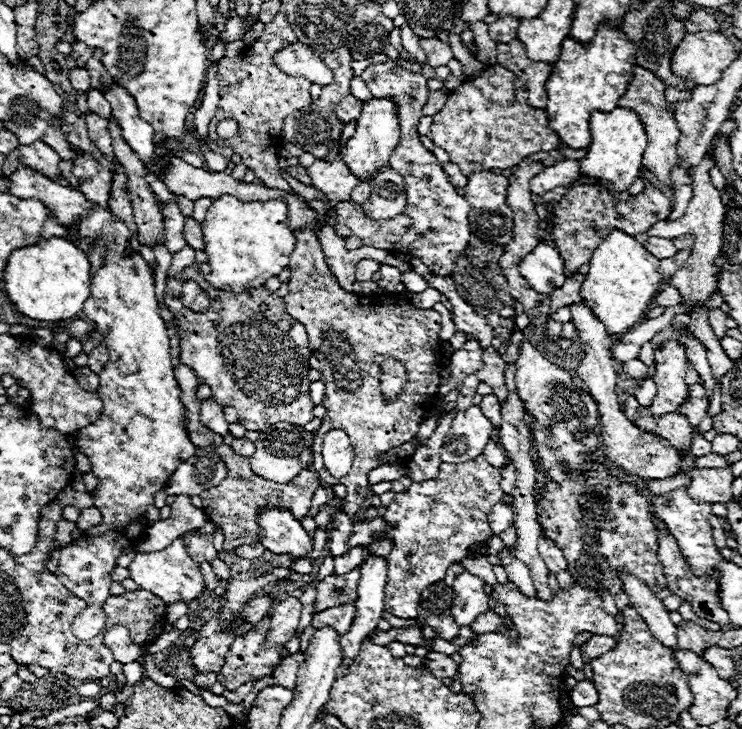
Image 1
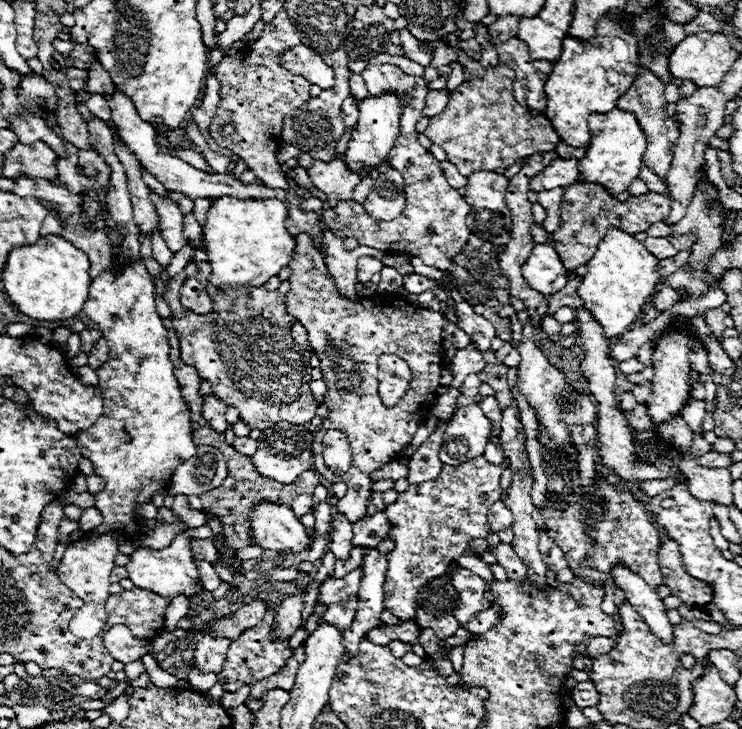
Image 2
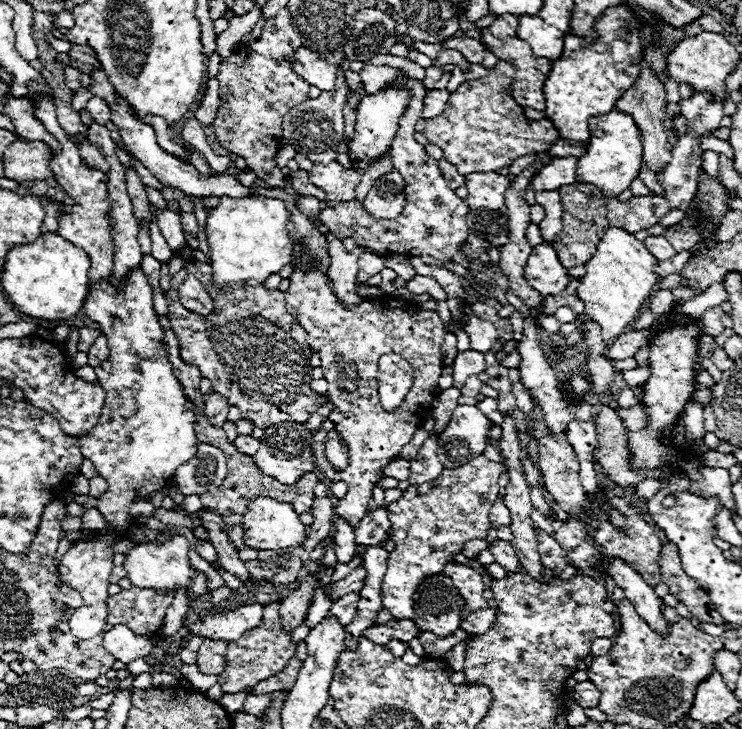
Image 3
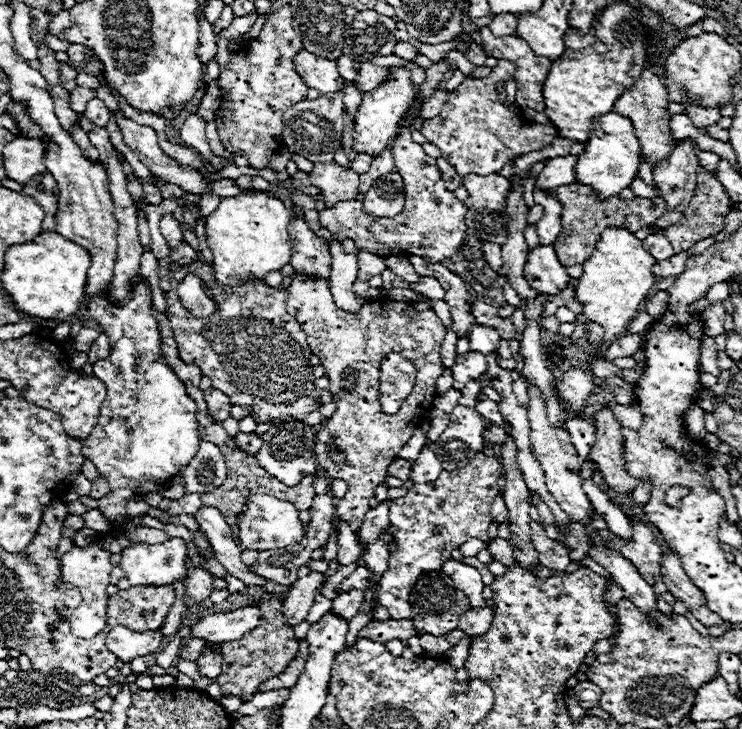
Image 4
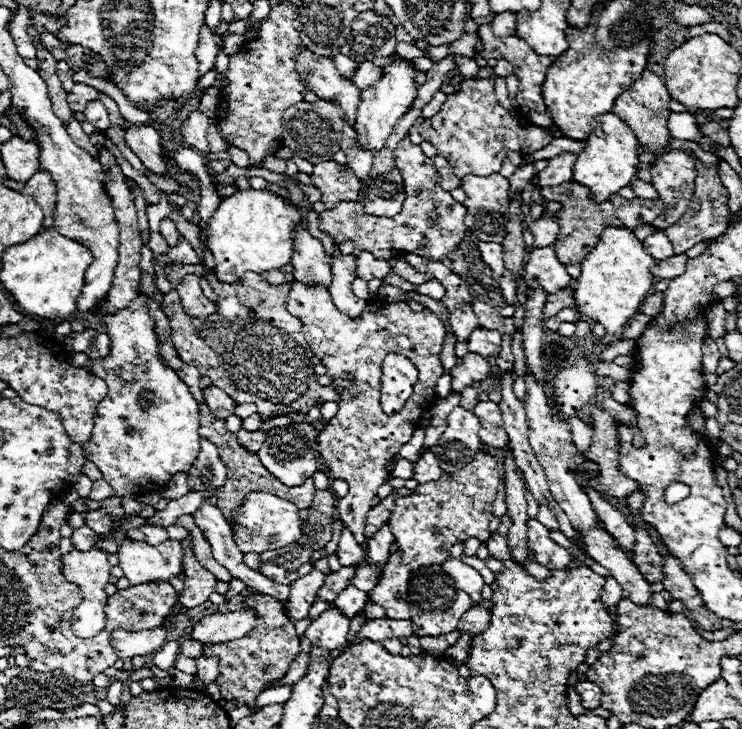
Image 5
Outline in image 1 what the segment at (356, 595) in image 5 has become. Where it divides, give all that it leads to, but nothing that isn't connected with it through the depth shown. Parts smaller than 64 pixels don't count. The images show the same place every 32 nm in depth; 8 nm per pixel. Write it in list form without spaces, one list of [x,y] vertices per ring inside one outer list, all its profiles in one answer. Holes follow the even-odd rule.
[[[342,604],[336,608],[328,608],[320,614],[314,614],[314,628],[322,628],[322,626],[332,626],[336,628],[336,632],[340,632],[340,636],[350,628],[350,622],[354,618],[356,612],[356,604]]]

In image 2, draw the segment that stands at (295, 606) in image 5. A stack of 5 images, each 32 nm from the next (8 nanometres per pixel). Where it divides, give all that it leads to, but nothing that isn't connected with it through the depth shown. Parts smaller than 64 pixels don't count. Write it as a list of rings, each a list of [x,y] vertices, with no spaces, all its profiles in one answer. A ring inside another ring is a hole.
[[[306,586],[300,588],[298,594],[292,594],[288,598],[284,598],[278,604],[278,616],[276,616],[276,636],[292,636],[296,632],[296,628],[302,622],[302,610],[304,610],[304,594],[306,594]]]

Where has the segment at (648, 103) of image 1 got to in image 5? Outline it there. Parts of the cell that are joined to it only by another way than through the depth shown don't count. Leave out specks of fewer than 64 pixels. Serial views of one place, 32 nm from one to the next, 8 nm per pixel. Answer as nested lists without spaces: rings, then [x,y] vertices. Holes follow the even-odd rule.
[[[644,72],[640,80],[636,80],[636,84],[632,84],[628,90],[624,90],[614,102],[614,108],[612,112],[618,114],[632,130],[634,134],[638,136],[638,140],[642,144],[648,144],[658,156],[666,154],[664,146],[668,144],[668,128],[666,128],[666,122],[668,122],[668,102],[670,102],[670,92],[664,84],[664,80],[652,72]]]

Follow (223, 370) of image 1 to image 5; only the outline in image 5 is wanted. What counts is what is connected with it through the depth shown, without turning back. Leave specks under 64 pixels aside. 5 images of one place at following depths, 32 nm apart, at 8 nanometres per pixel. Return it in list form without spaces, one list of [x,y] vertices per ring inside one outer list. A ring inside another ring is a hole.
[[[168,262],[164,266],[164,274],[172,284],[172,290],[162,298],[162,312],[168,316],[180,360],[200,368],[202,376],[208,376],[212,384],[224,388],[224,392],[228,392],[238,404],[254,402],[258,406],[258,414],[274,418],[282,414],[286,416],[288,412],[308,412],[328,400],[340,402],[340,394],[332,388],[332,384],[318,384],[312,364],[314,354],[304,340],[302,320],[292,316],[286,308],[292,284],[284,282],[272,286],[256,272],[246,272],[240,280],[224,284],[214,276],[214,272],[208,272],[208,280],[220,296],[218,308],[212,316],[190,318],[182,310],[176,284],[180,284],[186,274],[202,276],[202,264]]]

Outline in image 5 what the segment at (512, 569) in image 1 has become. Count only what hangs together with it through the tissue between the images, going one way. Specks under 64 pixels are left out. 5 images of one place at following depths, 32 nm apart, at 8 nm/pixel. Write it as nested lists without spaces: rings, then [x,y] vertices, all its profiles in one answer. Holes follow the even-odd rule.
[[[494,532],[494,534],[488,538],[486,546],[488,546],[488,550],[490,550],[490,556],[494,556],[494,558],[498,558],[498,560],[502,560],[502,562],[504,562],[504,560],[510,560],[510,548],[508,548],[506,538],[504,538],[502,534]]]

